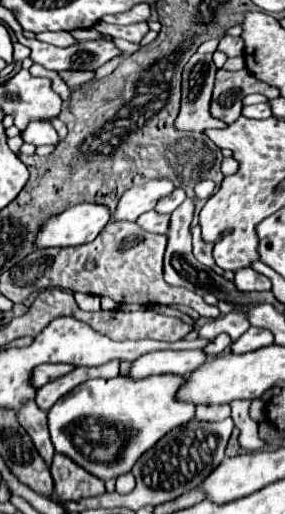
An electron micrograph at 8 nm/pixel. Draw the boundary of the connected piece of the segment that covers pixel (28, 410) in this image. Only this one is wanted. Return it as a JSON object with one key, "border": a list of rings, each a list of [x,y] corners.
{"border":[[[27,403],[27,407],[23,407],[23,411],[19,411],[17,417],[19,417],[19,423],[23,425],[23,429],[29,433],[37,453],[43,457],[43,461],[47,465],[51,465],[55,449],[47,435],[47,413],[39,411],[39,407],[35,407],[35,403]]]}

